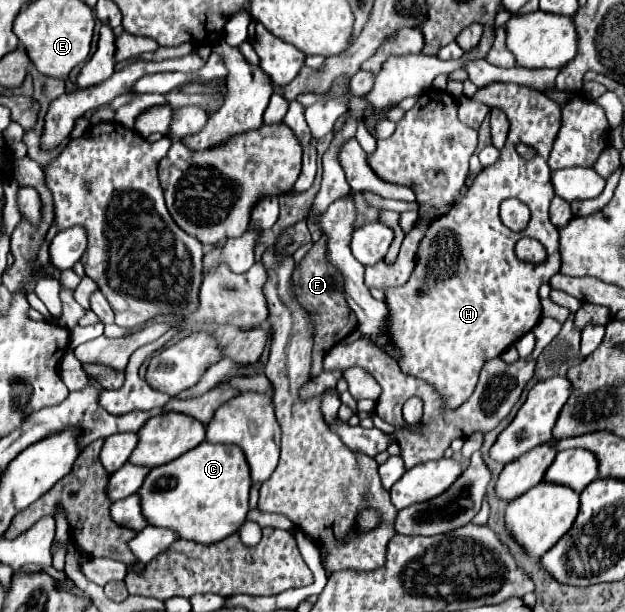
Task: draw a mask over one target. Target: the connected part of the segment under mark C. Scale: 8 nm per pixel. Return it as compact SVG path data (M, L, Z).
M203 441L193 451L151 469L137 491L143 515L149 525L167 527L181 539L197 543L215 543L239 531L249 511L251 471L245 453L237 445L215 445Z

